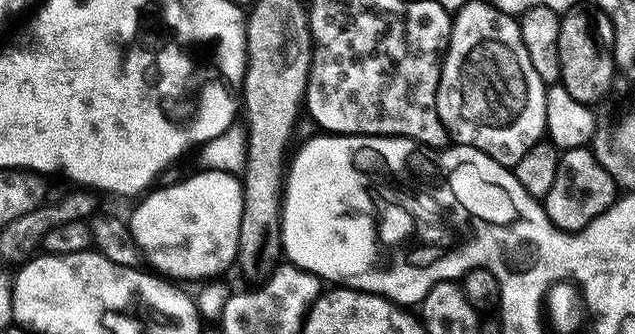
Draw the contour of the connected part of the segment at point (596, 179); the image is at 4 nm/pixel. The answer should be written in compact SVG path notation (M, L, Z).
M591 148L565 149L561 152L558 171L554 175L554 183L550 191L542 199L546 215L559 229L567 233L576 233L579 229L585 229L598 215L612 206L618 199L618 187L614 179L598 163L598 159L592 154Z

